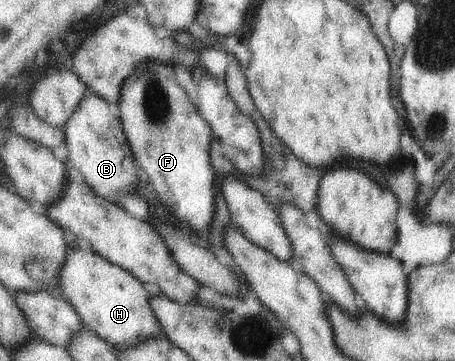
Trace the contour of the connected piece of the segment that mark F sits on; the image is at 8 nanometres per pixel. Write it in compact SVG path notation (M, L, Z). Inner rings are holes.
M148 61L133 72L121 90L120 109L122 128L128 141L131 153L138 160L138 169L148 178L154 188L160 204L172 213L180 223L186 223L189 232L198 240L206 243L212 228L216 209L221 209L220 191L216 192L214 182L217 174L211 163L211 140L213 138L209 124L199 115L191 99L178 84L175 71L169 66L154 64Z

